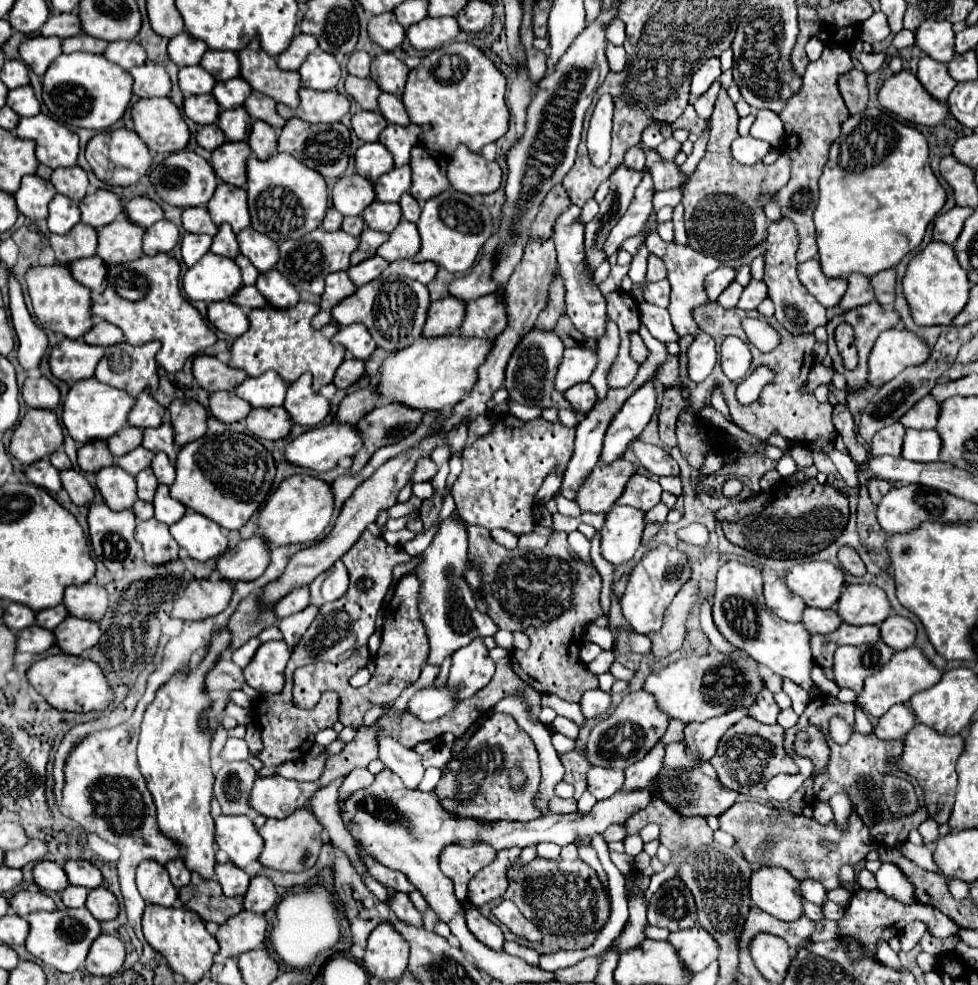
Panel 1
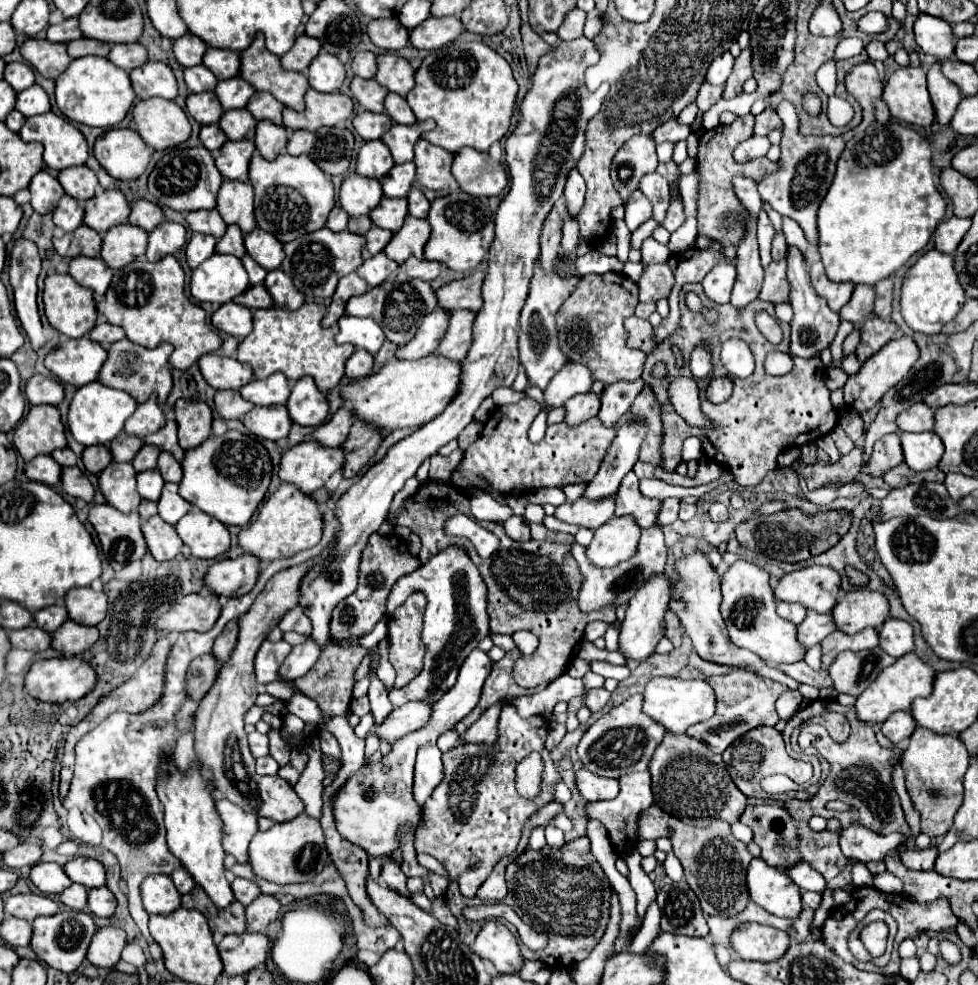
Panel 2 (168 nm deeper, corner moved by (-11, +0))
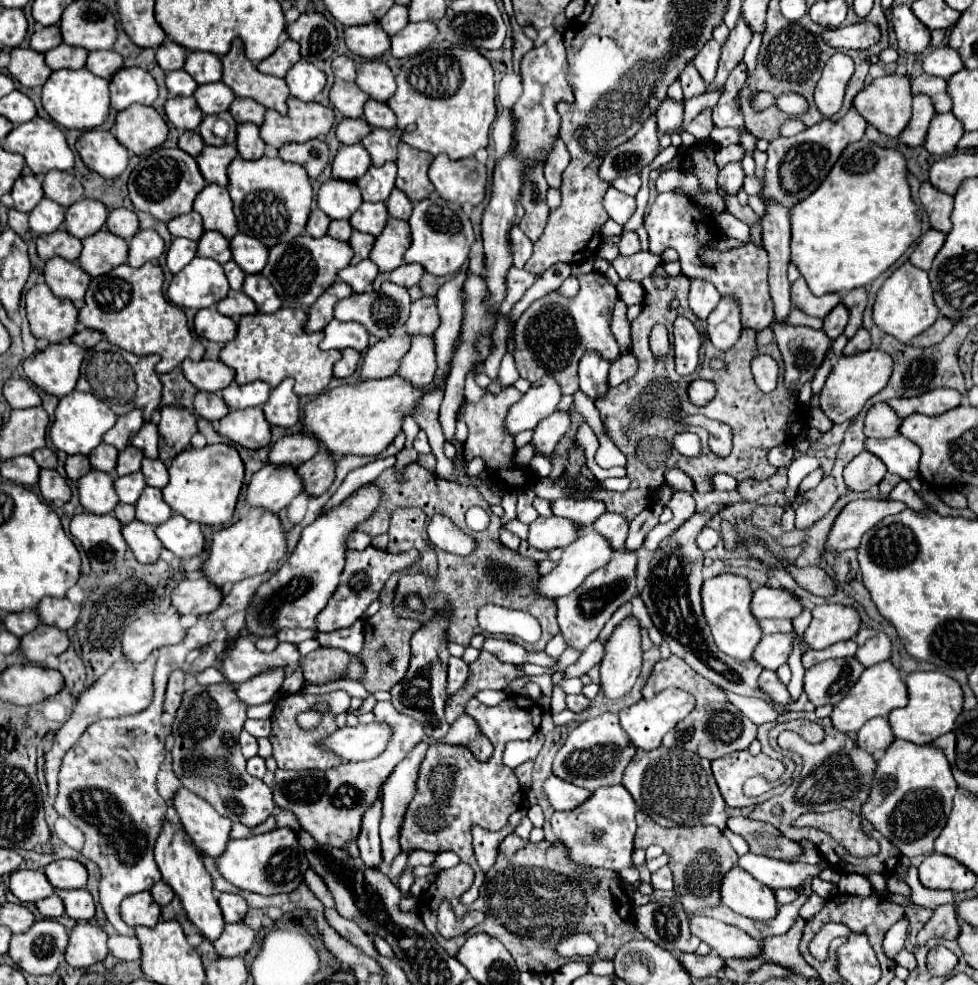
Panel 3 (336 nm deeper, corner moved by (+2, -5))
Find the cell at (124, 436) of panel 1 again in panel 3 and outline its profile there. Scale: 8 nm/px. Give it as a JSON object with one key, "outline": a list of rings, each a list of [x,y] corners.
{"outline":[[[104,442],[100,446],[96,446],[96,450],[92,450],[92,454],[90,454],[92,468],[102,470],[102,472],[114,472],[116,460],[118,460],[118,450]]]}

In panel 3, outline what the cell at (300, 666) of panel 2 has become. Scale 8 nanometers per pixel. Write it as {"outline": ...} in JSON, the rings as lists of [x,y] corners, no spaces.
{"outline":[[[284,668],[266,670],[264,674],[258,674],[256,678],[240,684],[236,694],[248,706],[264,704],[274,698],[274,694],[282,688],[282,682],[284,682]]]}

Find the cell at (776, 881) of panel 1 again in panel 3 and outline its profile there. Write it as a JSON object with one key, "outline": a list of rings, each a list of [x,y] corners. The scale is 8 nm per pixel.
{"outline":[[[734,866],[722,882],[722,904],[752,920],[770,920],[778,914],[774,890],[752,878],[740,866]]]}

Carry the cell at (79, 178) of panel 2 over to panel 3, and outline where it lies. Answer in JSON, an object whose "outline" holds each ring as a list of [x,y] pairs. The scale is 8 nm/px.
{"outline":[[[52,170],[46,174],[44,192],[46,192],[46,198],[50,198],[66,208],[72,206],[74,202],[78,202],[80,198],[84,198],[84,188],[82,188],[80,180],[74,174],[62,172],[62,170]]]}

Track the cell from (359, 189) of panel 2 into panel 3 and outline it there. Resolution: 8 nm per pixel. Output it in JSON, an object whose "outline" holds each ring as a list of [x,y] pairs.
{"outline":[[[332,178],[326,184],[322,184],[318,192],[318,206],[332,220],[350,220],[350,216],[360,208],[362,202],[364,200],[356,182]]]}

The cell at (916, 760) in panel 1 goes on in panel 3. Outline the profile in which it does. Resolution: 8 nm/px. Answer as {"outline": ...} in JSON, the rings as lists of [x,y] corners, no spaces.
{"outline":[[[894,740],[878,762],[872,794],[864,804],[862,816],[874,824],[894,846],[908,858],[934,852],[934,840],[946,826],[956,794],[956,780],[952,776],[946,754],[932,744],[914,744],[908,740]]]}

